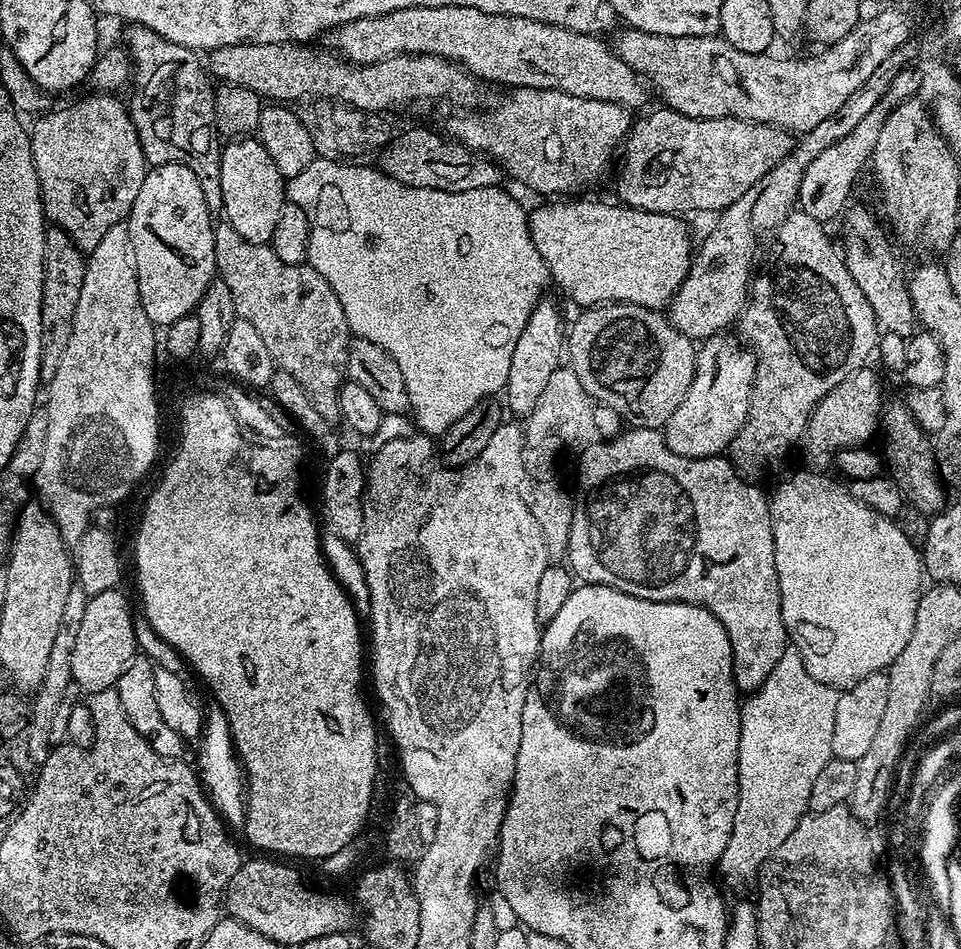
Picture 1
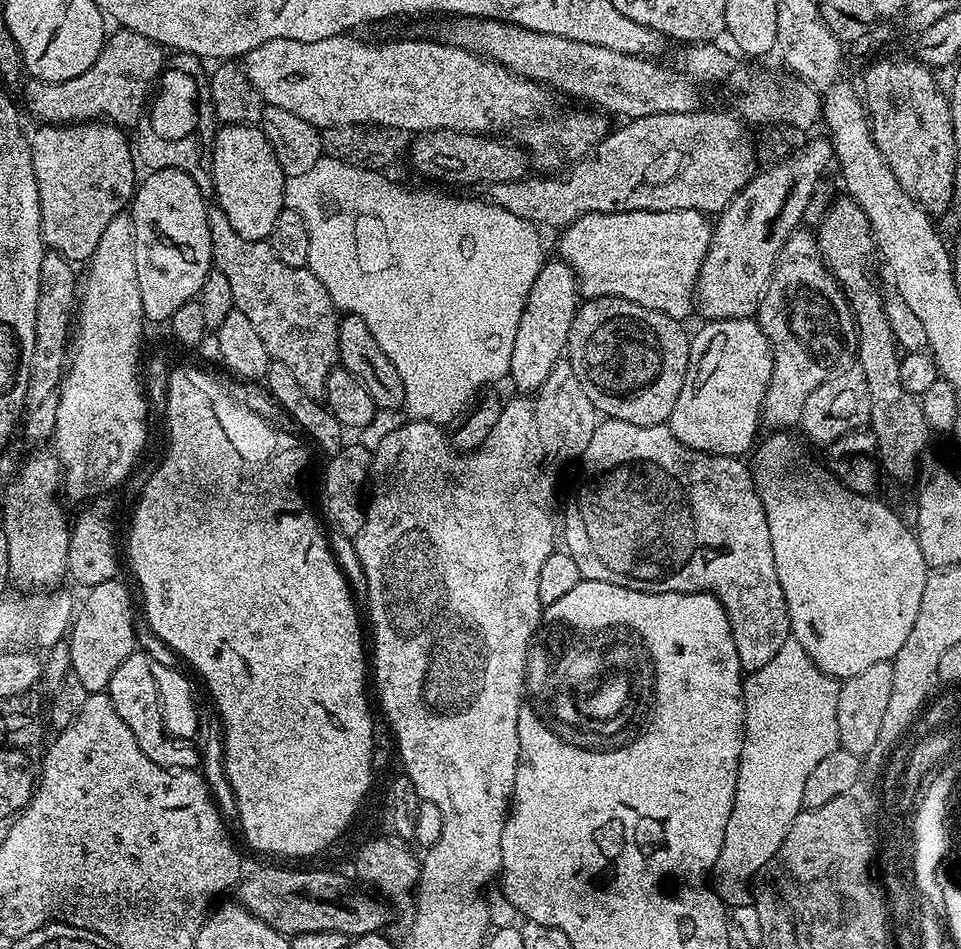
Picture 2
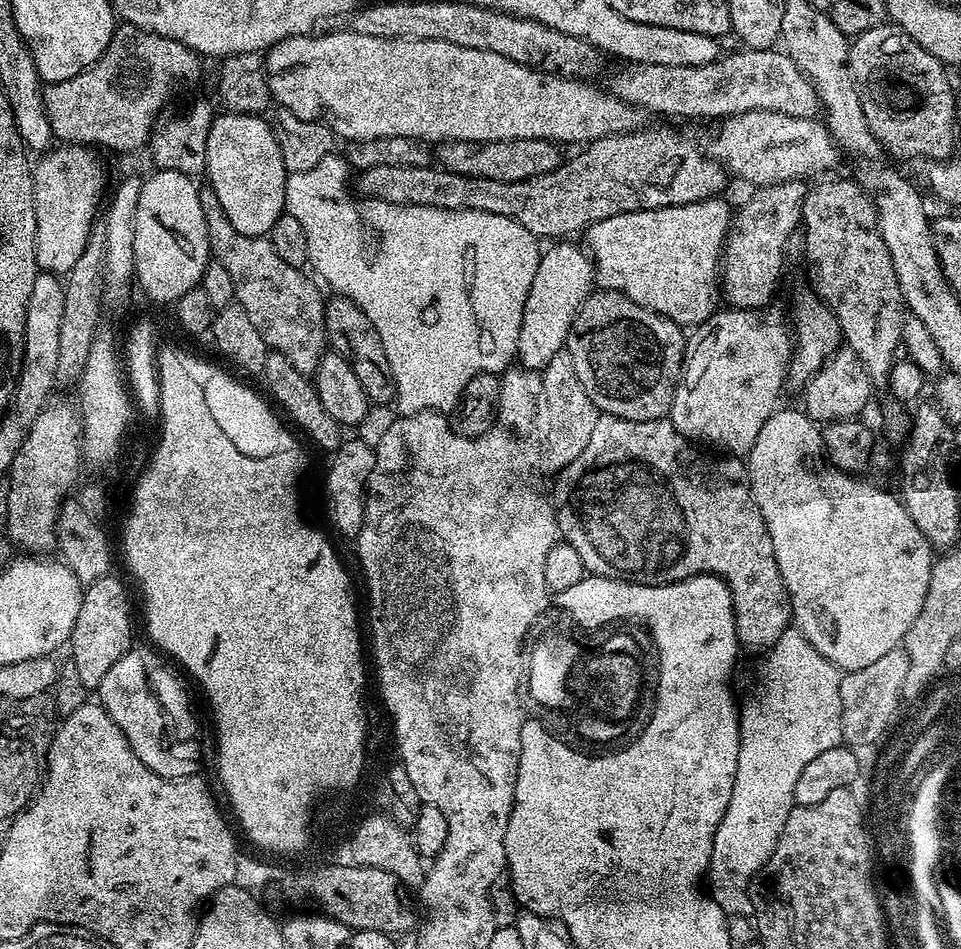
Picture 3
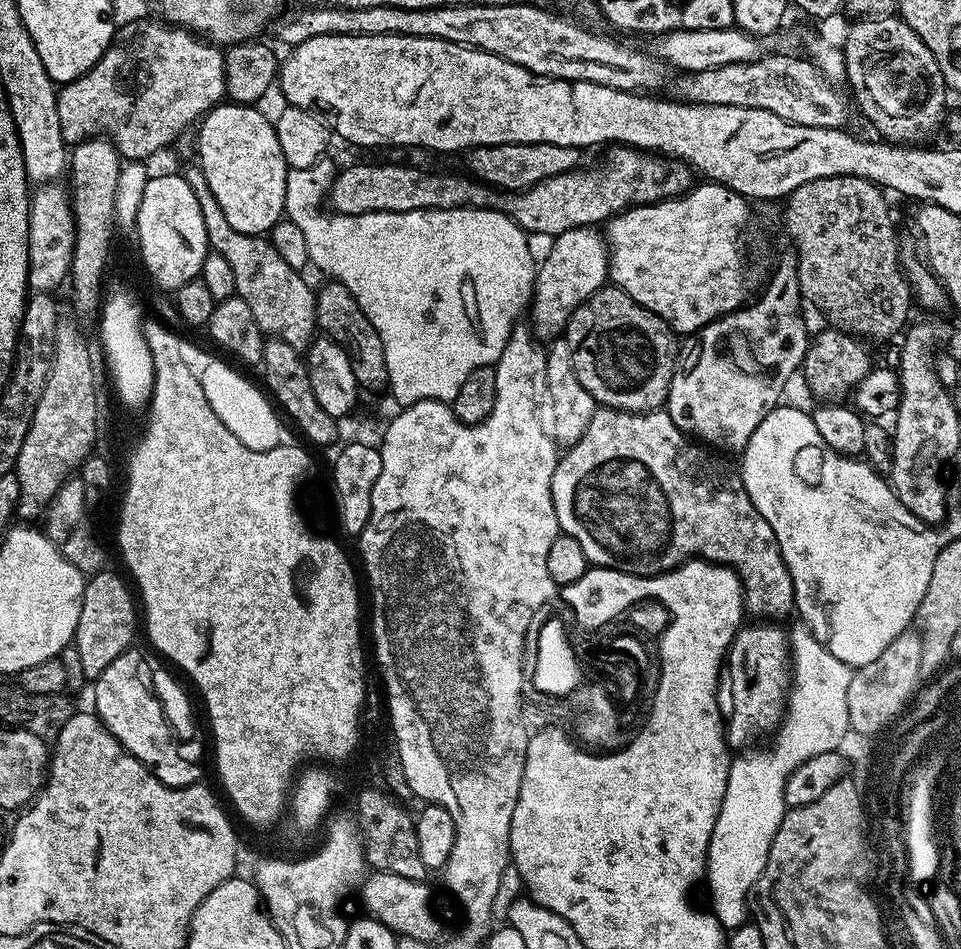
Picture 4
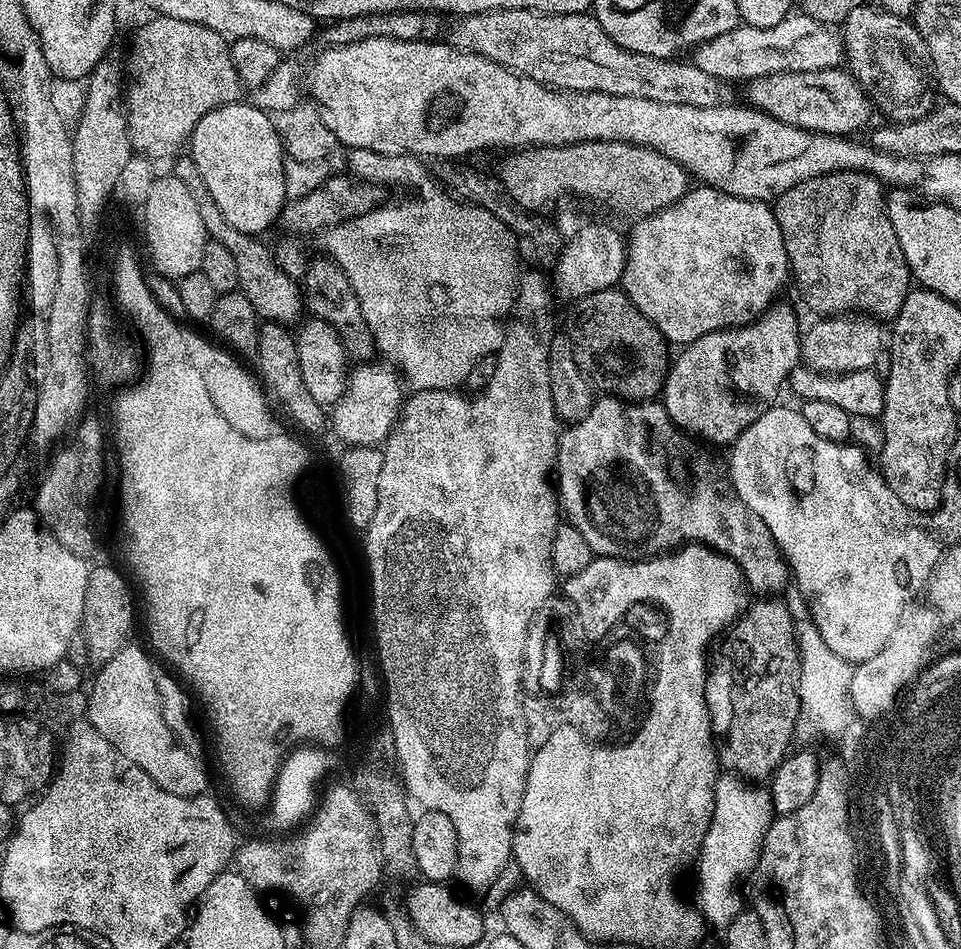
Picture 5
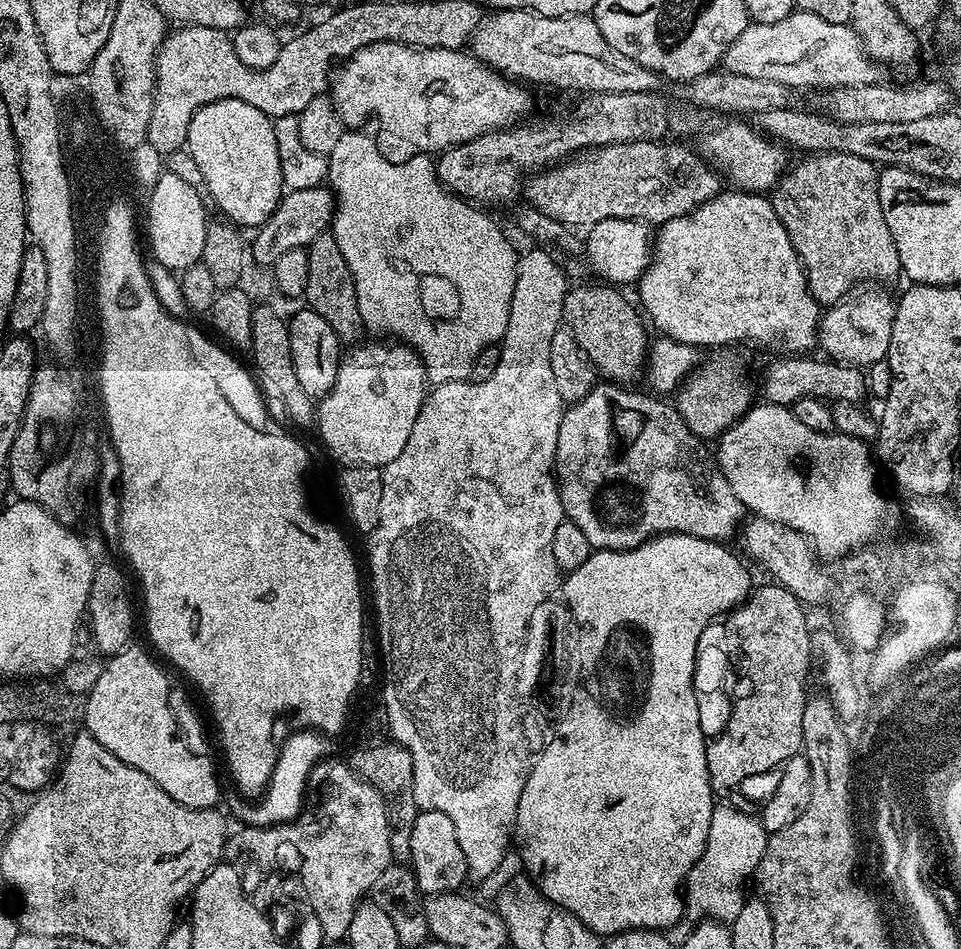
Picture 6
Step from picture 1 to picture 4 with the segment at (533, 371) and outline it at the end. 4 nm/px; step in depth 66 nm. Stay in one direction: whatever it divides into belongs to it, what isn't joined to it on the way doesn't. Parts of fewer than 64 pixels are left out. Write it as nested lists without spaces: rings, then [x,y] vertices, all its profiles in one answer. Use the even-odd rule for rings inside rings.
[[[595,227],[575,228],[558,234],[551,241],[552,249],[539,261],[536,283],[532,285],[530,324],[541,337],[555,337],[568,327],[568,319],[586,298],[609,283],[608,241],[603,231]]]

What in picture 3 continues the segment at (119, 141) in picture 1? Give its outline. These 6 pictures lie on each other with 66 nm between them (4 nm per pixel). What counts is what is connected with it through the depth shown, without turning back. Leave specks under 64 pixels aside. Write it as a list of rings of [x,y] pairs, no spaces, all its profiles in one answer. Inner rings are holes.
[[[56,146],[39,159],[40,165],[35,165],[32,189],[37,269],[67,274],[86,248],[98,220],[98,204],[108,184],[108,172],[96,152],[99,151],[92,146]]]

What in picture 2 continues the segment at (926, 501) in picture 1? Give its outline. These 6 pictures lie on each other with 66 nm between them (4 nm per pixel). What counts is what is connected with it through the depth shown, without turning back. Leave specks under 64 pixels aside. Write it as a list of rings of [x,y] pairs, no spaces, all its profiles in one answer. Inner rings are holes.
[[[850,198],[836,200],[827,205],[823,216],[818,220],[820,229],[815,229],[816,244],[820,247],[820,252],[824,256],[824,263],[828,266],[828,271],[840,284],[840,289],[848,300],[848,305],[852,308],[852,314],[856,318],[856,350],[855,359],[860,359],[858,370],[866,378],[866,386],[870,394],[870,414],[868,415],[868,424],[872,437],[876,439],[876,455],[878,463],[885,473],[888,472],[896,480],[908,480],[917,475],[918,461],[921,459],[924,447],[928,444],[928,435],[930,429],[921,401],[917,393],[906,390],[902,386],[900,377],[900,357],[894,332],[890,328],[890,321],[887,317],[885,301],[876,293],[876,288],[872,285],[872,276],[868,273],[868,255],[873,255],[874,241],[872,239],[872,227],[858,202]]]

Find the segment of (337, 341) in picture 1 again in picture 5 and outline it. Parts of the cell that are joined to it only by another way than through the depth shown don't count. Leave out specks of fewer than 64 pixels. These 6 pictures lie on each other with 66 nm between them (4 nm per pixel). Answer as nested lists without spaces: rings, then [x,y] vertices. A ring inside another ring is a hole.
[[[177,155],[171,164],[171,175],[175,176],[178,182],[182,182],[186,190],[190,190],[190,198],[194,198],[194,203],[198,206],[198,215],[202,217],[205,233],[222,246],[226,246],[226,250],[230,250],[230,254],[233,255],[234,262],[238,265],[239,291],[243,292],[246,298],[250,298],[250,306],[254,306],[257,317],[261,321],[273,324],[295,325],[301,319],[300,311],[303,313],[306,308],[301,285],[282,274],[273,249],[267,248],[262,242],[263,239],[246,234],[242,230],[234,230],[234,226],[230,226],[226,218],[222,218],[222,210],[218,210],[218,202],[214,202],[210,189],[206,187],[206,182],[191,155]]]

